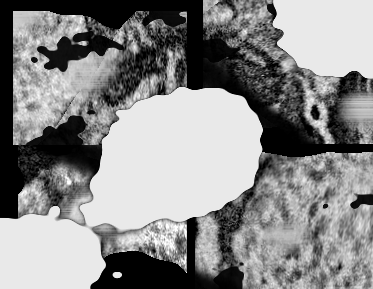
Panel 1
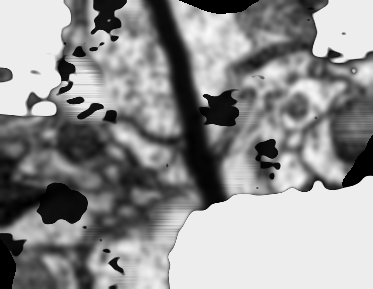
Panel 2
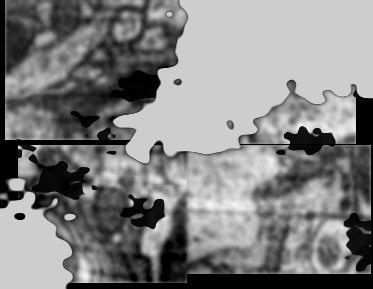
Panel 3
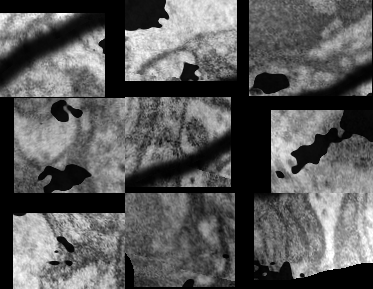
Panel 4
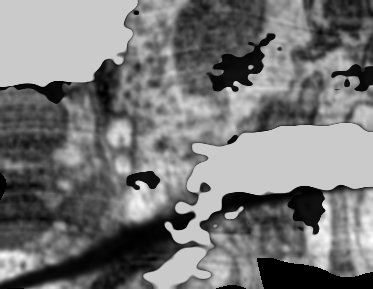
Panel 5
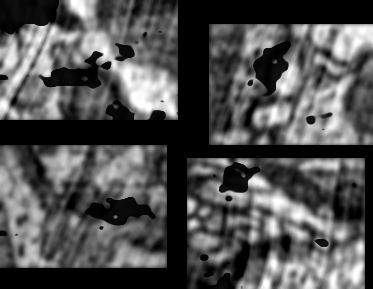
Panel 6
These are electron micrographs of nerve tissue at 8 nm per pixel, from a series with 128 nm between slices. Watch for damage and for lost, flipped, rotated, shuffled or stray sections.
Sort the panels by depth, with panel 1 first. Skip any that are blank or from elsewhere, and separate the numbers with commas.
1, 2, 3, 4, 5, 6

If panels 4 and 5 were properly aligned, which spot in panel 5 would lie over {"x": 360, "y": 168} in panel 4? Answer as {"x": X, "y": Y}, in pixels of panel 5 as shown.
{"x": 230, "y": 26}

